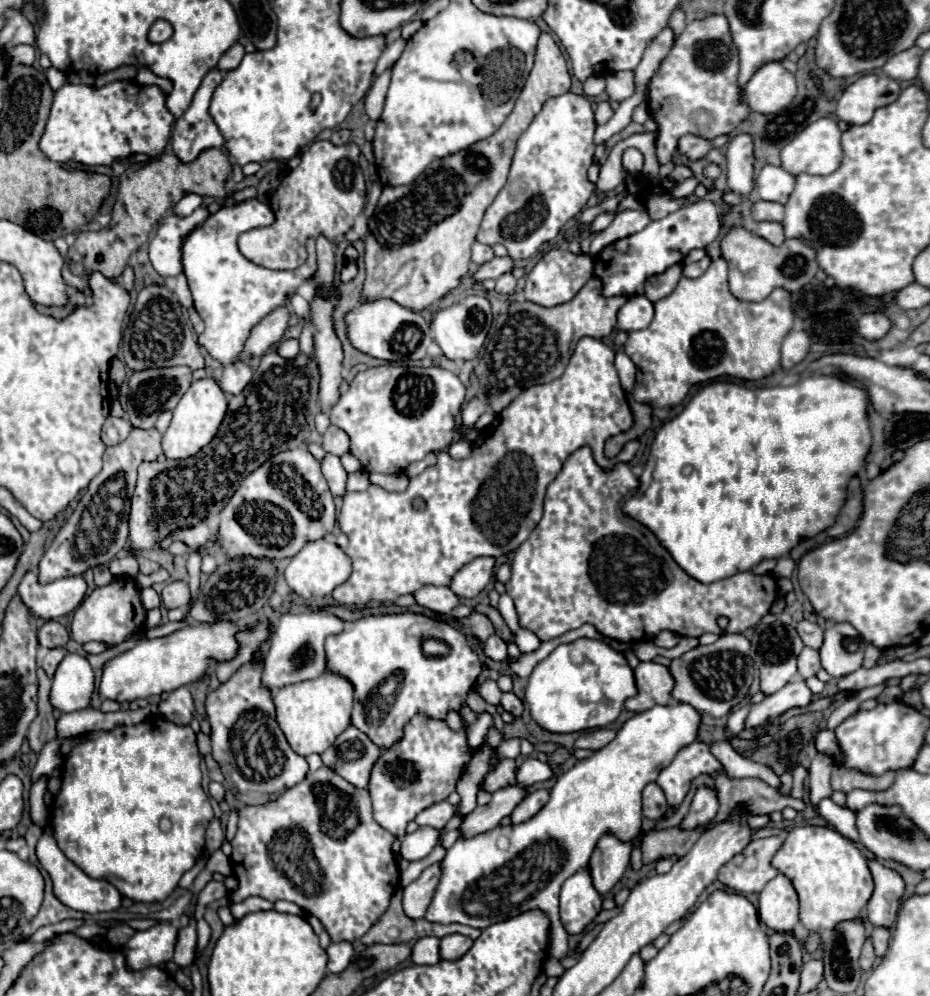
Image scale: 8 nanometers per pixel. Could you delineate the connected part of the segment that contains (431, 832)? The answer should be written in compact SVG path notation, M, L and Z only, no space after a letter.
M420 826L414 834L406 834L402 838L400 856L410 860L410 862L412 860L422 860L436 848L438 840L440 840L440 830L428 828L428 826Z

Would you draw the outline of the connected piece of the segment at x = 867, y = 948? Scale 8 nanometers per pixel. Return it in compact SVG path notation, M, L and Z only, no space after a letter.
M866 940L864 948L862 948L862 956L860 956L860 966L864 972L870 972L876 966L876 956L874 956L874 948L872 942Z

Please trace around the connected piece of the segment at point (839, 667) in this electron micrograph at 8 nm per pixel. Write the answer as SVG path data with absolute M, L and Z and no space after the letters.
M834 624L824 632L824 644L820 648L822 668L834 676L842 678L862 666L866 642L850 624Z

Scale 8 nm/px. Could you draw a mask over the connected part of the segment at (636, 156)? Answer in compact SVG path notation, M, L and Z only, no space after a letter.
M636 148L634 150L626 150L624 156L622 156L622 164L624 164L626 172L640 172L642 170L642 162L644 162L644 156Z

